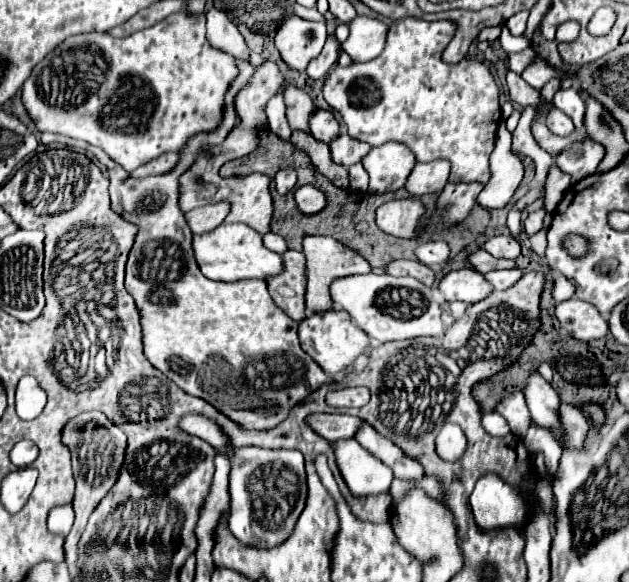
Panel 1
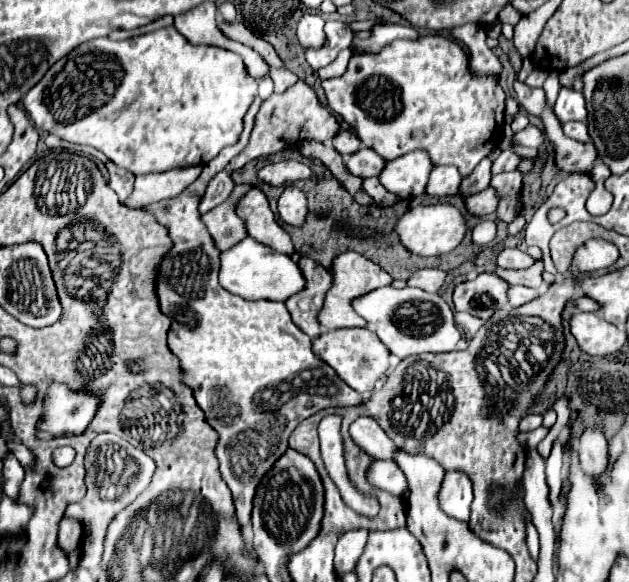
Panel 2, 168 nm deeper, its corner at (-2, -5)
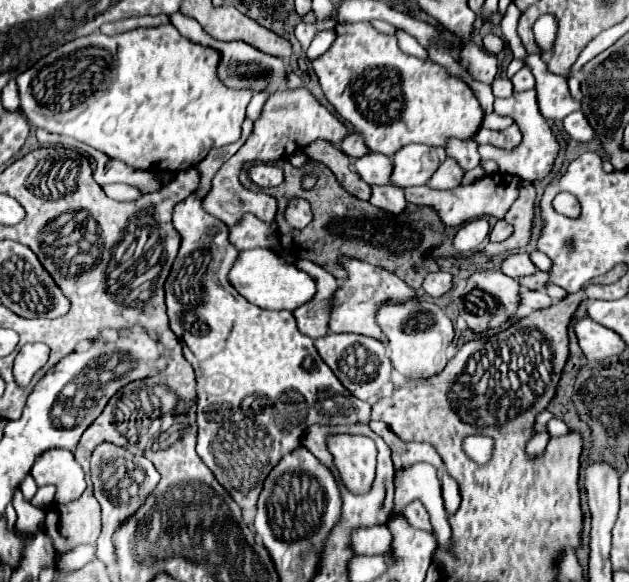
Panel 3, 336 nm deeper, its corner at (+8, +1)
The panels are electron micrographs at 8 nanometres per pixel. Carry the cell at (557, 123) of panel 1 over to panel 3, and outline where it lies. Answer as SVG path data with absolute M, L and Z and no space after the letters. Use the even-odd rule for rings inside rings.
M578 110L578 112L572 112L570 116L566 116L562 124L564 124L566 134L568 134L572 140L576 140L576 142L588 142L588 140L594 138L594 130L590 128L586 116L584 116L580 110Z

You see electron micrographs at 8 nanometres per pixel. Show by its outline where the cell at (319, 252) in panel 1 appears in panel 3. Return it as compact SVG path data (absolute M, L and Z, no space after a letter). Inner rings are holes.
M340 256L340 264L348 272L348 276L340 282L340 288L334 292L332 312L330 312L330 330L332 332L354 332L354 334L370 336L370 338L376 338L376 340L384 340L384 334L374 320L378 306L386 300L406 302L406 300L416 296L414 290L408 288L408 284L404 284L398 276L390 274L388 270L372 266L368 262L362 262L358 258Z

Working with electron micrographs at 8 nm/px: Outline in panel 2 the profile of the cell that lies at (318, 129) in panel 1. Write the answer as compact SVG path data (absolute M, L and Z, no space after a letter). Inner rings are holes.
M340 130L340 134L336 134L336 138L332 140L332 146L342 154L342 156L350 156L354 152L360 150L362 142L356 134L348 132L348 130Z

